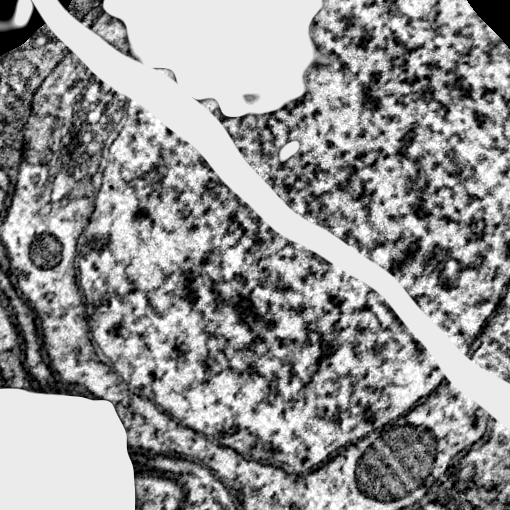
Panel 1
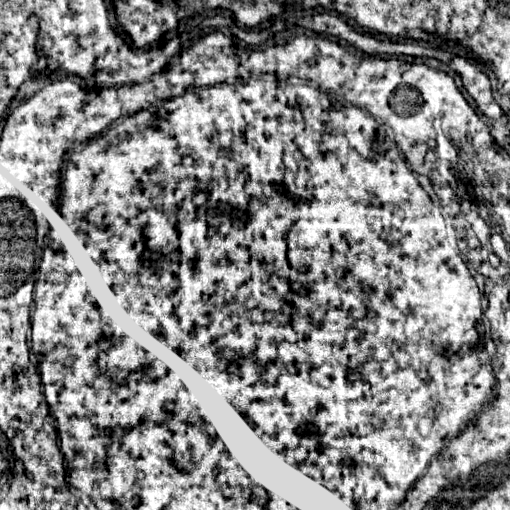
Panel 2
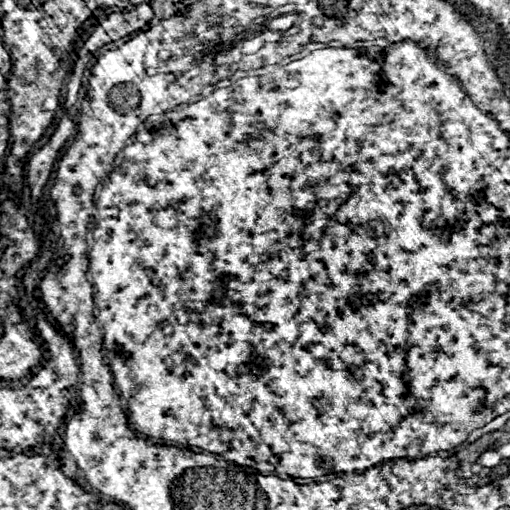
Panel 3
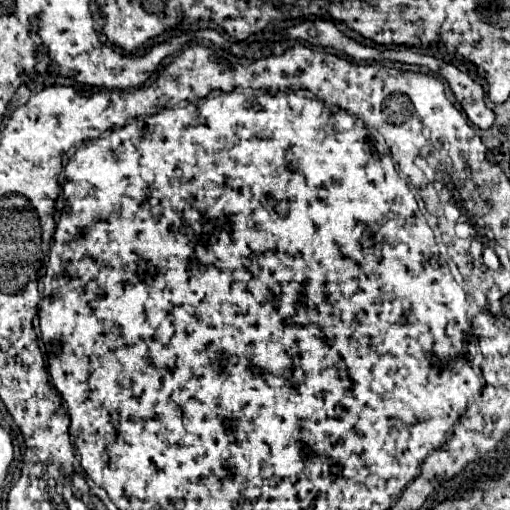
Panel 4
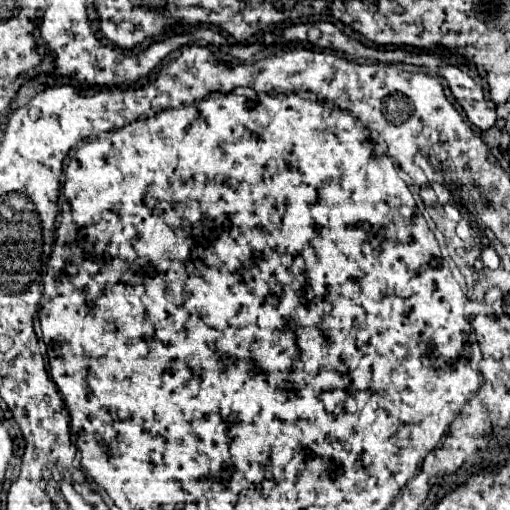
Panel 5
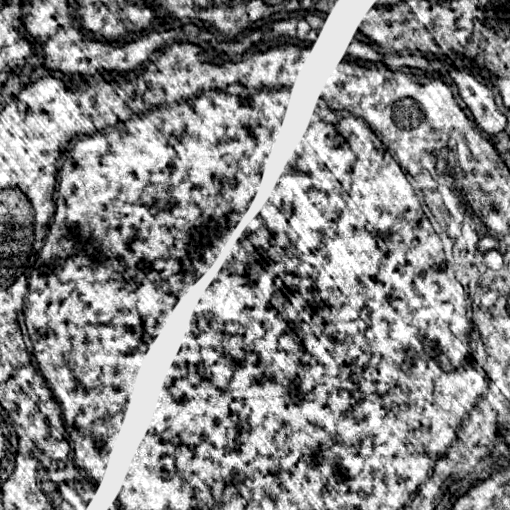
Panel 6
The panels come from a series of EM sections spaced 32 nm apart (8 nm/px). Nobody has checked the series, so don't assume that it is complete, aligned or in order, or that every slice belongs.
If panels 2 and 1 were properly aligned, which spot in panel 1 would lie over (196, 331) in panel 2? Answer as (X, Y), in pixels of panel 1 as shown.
(364, 241)

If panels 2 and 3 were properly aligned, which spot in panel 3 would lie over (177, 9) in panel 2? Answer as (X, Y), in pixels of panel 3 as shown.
(12, 320)

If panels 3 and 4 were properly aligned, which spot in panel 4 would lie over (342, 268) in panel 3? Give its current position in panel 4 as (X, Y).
(251, 343)

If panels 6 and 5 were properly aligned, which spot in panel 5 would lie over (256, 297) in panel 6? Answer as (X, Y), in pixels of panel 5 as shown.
(251, 294)

